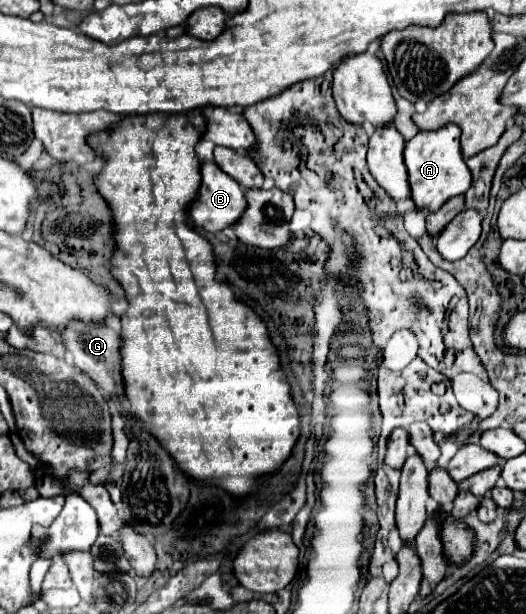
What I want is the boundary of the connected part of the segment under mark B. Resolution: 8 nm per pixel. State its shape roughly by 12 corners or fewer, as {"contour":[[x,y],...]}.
{"contour":[[202,162],[202,186],[190,206],[194,226],[222,232],[240,220],[240,184]]}

